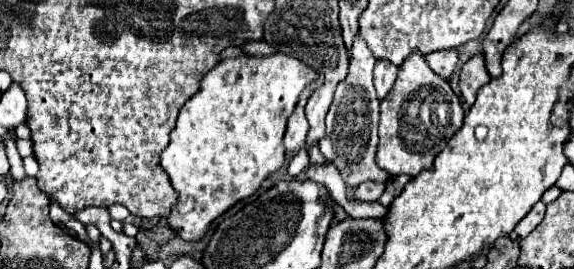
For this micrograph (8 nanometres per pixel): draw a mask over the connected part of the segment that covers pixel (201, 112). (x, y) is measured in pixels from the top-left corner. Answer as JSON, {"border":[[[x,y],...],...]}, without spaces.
{"border":[[[273,53],[273,55],[265,55],[265,57],[241,55],[241,57],[233,57],[233,59],[223,59],[223,61],[217,63],[217,67],[213,67],[213,69],[205,75],[205,79],[201,81],[199,91],[181,107],[179,119],[177,119],[177,123],[175,123],[171,135],[169,135],[171,141],[169,141],[167,149],[163,149],[163,153],[161,153],[161,165],[163,165],[165,171],[169,173],[171,183],[173,183],[173,187],[175,187],[175,191],[179,193],[179,203],[173,207],[173,211],[171,211],[171,215],[167,217],[167,221],[169,221],[169,225],[171,225],[183,239],[187,239],[187,241],[197,241],[197,239],[201,239],[201,237],[207,233],[207,227],[209,227],[221,213],[225,213],[225,211],[227,211],[231,205],[235,205],[237,201],[241,201],[241,199],[253,195],[253,193],[259,189],[259,185],[263,183],[263,179],[267,179],[269,173],[281,169],[281,165],[283,165],[283,161],[285,161],[283,135],[285,135],[287,119],[289,119],[291,113],[295,111],[295,105],[297,105],[301,93],[305,91],[305,87],[307,87],[309,83],[313,83],[317,77],[319,77],[319,75],[317,75],[317,71],[315,71],[313,67],[309,67],[309,65],[303,63],[301,59],[291,57],[291,55],[285,55],[285,53]]]}

